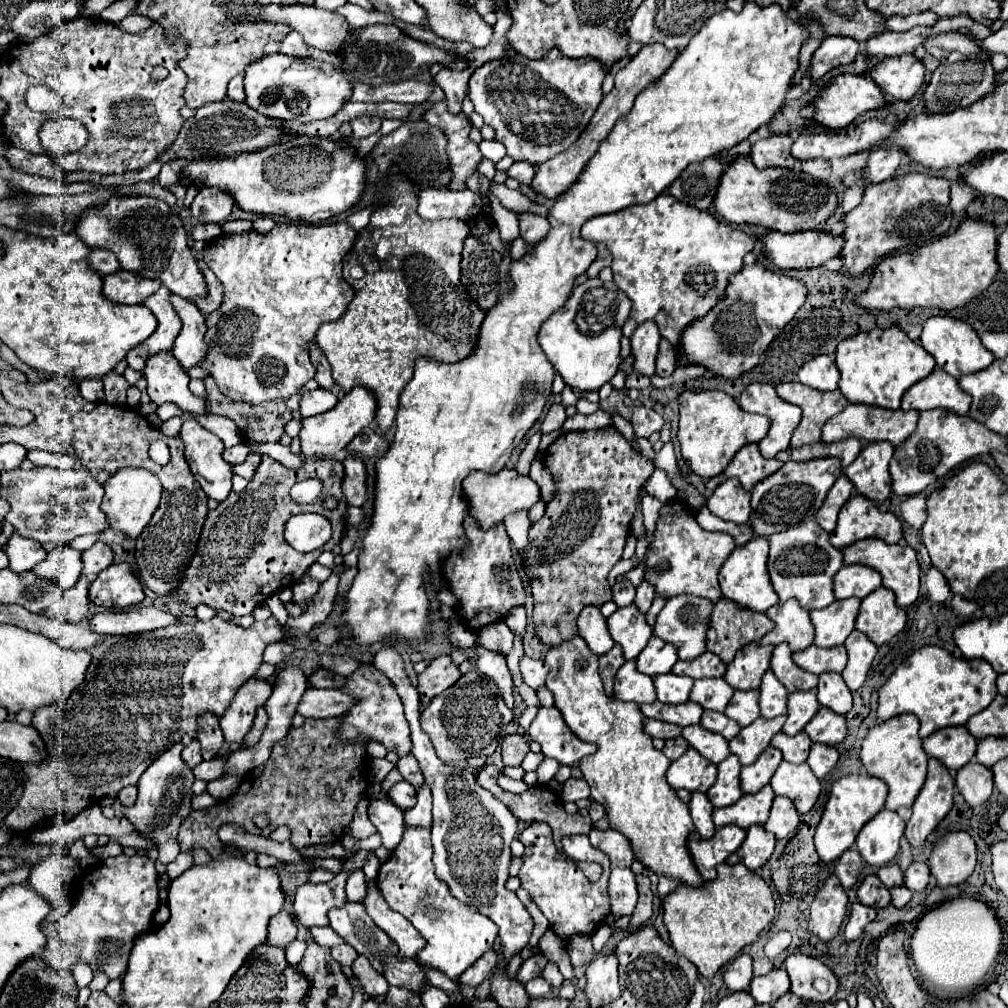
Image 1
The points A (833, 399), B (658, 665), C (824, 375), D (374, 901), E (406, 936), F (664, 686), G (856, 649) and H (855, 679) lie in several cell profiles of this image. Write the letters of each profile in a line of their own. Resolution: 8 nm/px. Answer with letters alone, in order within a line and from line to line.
A
B
C
D E
F
G H

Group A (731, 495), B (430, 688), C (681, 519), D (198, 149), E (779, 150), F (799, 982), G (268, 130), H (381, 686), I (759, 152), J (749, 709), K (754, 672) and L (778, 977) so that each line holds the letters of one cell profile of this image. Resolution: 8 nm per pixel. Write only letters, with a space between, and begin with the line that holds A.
A
B
C
D G
E I
F
H
J
K
L

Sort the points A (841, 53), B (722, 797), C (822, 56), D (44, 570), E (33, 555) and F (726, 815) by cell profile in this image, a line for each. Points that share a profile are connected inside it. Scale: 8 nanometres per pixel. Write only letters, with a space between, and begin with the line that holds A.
A C
B
D
E
F

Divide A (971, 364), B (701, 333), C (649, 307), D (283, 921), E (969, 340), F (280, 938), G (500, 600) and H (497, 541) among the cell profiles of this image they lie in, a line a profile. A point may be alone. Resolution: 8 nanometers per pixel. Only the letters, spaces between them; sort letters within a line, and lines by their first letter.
A E
B
C
D F
G H

